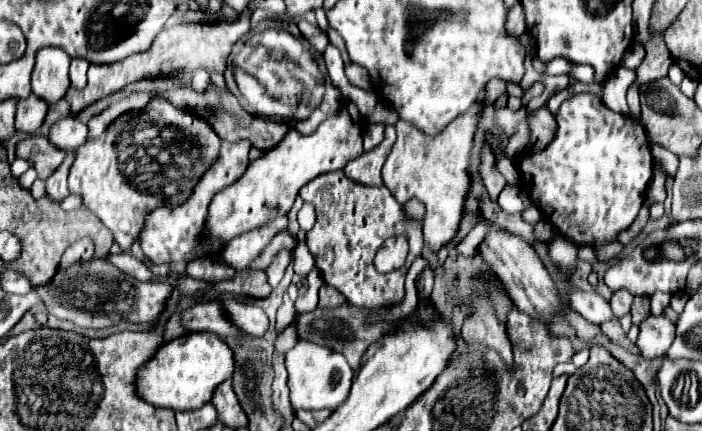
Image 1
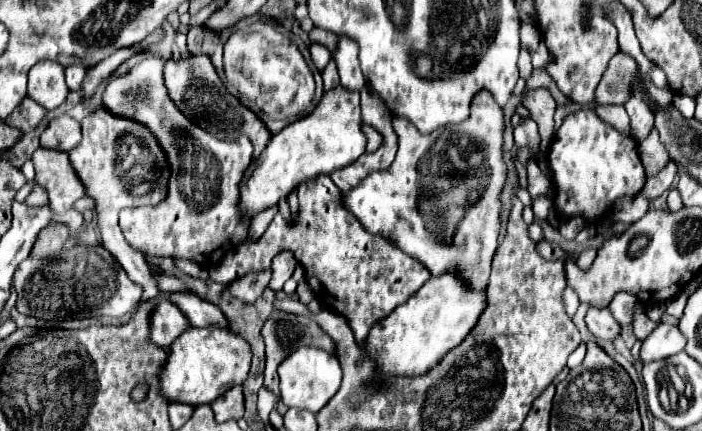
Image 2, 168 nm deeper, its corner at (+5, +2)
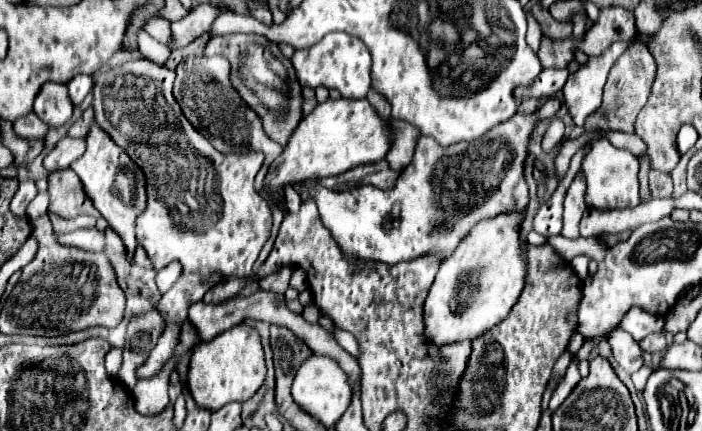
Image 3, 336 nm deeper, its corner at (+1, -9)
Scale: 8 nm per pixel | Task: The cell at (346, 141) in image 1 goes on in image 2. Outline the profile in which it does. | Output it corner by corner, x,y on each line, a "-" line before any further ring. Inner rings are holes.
342,86
324,92
312,114
274,134
266,150
258,156
248,180
242,180
240,184
240,214
260,214
276,206
304,180
312,180
314,176
330,174
352,164
360,154
364,154
366,140
360,132
360,124
362,116
358,92
350,92

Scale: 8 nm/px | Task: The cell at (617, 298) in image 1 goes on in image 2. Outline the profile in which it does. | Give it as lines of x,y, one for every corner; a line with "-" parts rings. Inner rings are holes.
618,292
612,302
610,302
610,312
612,316
620,322
620,324
628,324
632,322
632,310
634,310
634,304
636,304
636,296
628,294
628,292

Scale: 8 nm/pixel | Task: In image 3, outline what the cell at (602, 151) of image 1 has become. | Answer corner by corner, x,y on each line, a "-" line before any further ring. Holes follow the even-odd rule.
600,139
592,145
588,155
582,161
582,173
586,177
586,203
594,209
626,209
640,203
638,191
638,169
640,163
630,151
616,149
608,139

